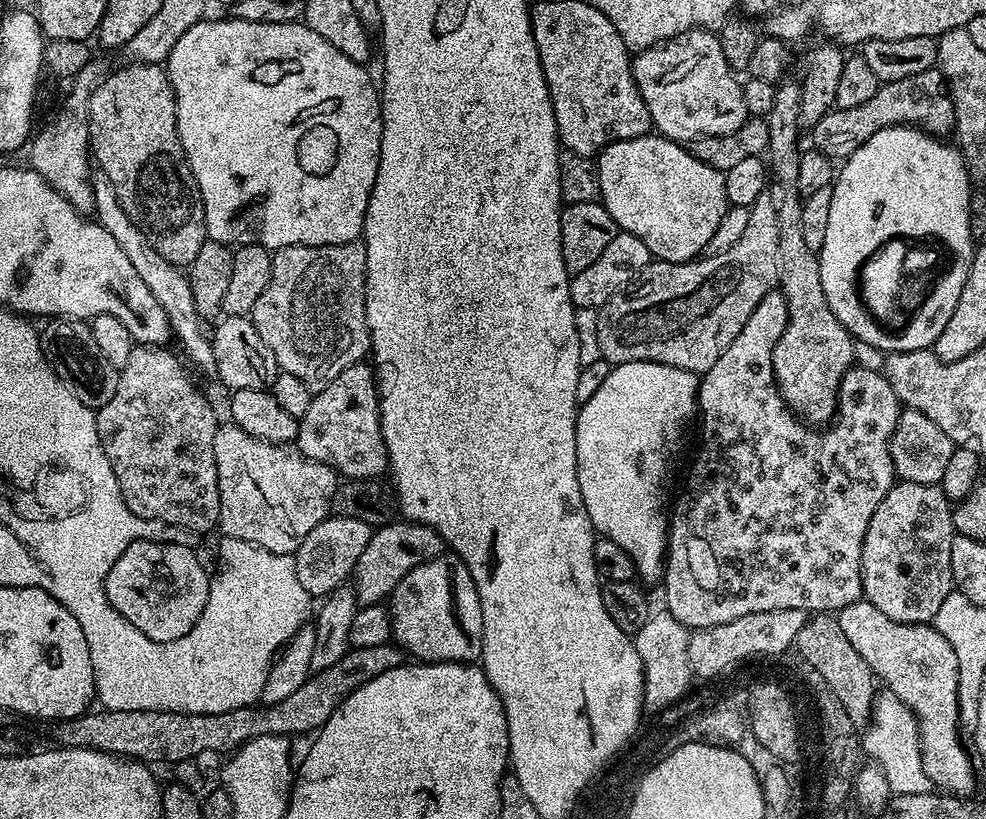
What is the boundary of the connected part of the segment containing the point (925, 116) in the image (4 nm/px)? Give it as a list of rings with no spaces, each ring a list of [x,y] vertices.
[[[939,67],[930,70],[922,70],[922,74],[910,74],[910,78],[898,78],[881,83],[880,89],[862,106],[850,106],[849,108],[833,107],[831,112],[818,121],[817,124],[811,125],[812,140],[815,151],[826,154],[834,162],[843,162],[856,153],[859,148],[874,134],[878,134],[884,128],[894,128],[897,126],[911,126],[921,129],[928,133],[929,136],[937,138],[947,137],[953,131],[955,126],[955,108],[949,92],[948,83]]]

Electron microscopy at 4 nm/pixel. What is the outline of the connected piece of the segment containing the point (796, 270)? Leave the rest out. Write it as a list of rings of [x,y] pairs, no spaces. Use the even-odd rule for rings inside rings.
[[[784,78],[776,84],[774,106],[768,115],[766,163],[770,188],[778,210],[778,290],[786,298],[788,325],[778,338],[772,355],[776,387],[785,404],[809,426],[824,426],[837,415],[840,383],[854,364],[852,335],[834,318],[822,290],[822,274],[817,253],[806,246],[802,235],[802,197],[798,190],[800,145],[800,86]]]

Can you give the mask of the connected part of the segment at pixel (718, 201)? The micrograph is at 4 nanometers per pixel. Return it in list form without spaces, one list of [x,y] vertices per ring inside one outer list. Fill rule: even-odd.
[[[661,134],[607,144],[598,154],[596,169],[600,179],[600,200],[610,218],[614,218],[617,229],[634,234],[634,238],[642,238],[658,260],[683,264],[686,260],[697,259],[707,249],[710,238],[714,238],[714,230],[718,230],[718,222],[722,222],[729,207],[724,173],[698,162],[683,143],[669,140]]]

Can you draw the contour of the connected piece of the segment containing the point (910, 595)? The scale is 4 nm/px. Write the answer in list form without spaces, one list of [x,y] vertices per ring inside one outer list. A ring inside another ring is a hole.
[[[900,480],[878,502],[870,518],[870,526],[862,542],[860,573],[864,587],[863,599],[869,600],[886,618],[903,624],[926,624],[935,621],[942,602],[954,590],[951,574],[950,544],[954,535],[952,526],[953,505],[940,484],[919,484]]]

